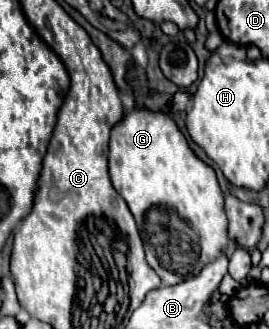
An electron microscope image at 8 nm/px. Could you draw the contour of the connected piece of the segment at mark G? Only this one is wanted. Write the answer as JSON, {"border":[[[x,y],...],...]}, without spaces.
{"border":[[[132,109],[112,129],[110,137],[110,177],[116,191],[128,203],[146,251],[148,265],[158,273],[164,285],[176,285],[196,277],[204,265],[216,261],[228,247],[228,219],[224,213],[224,195],[216,173],[200,161],[188,147],[184,135],[166,113]]]}

